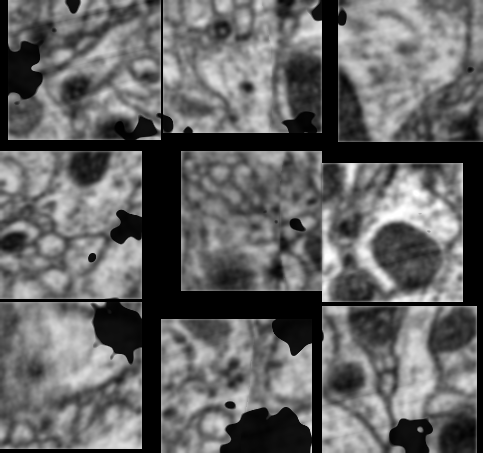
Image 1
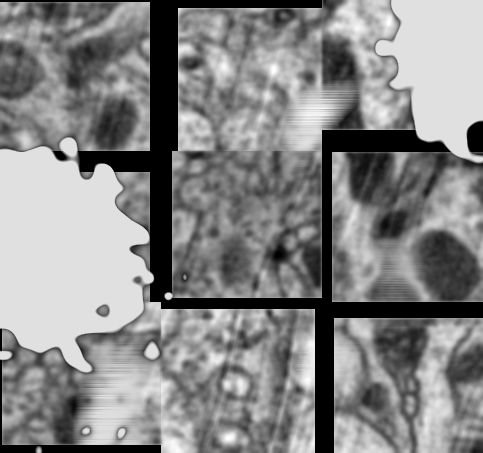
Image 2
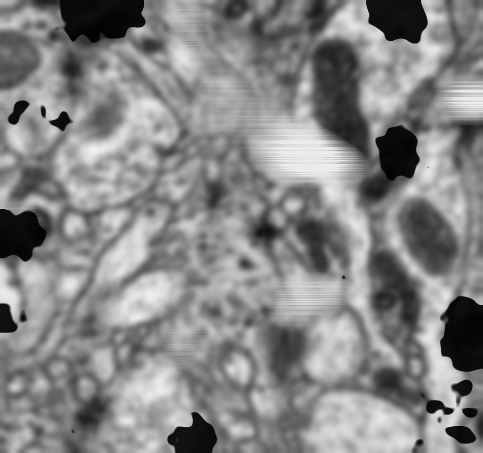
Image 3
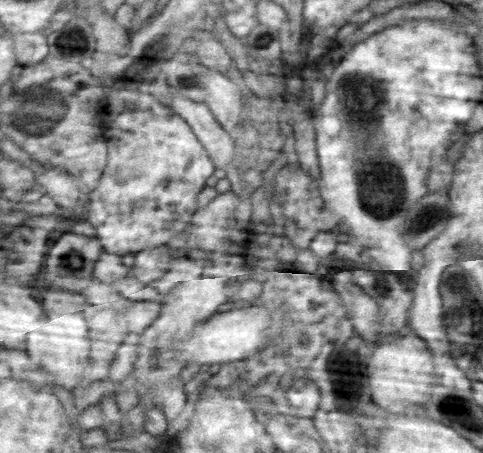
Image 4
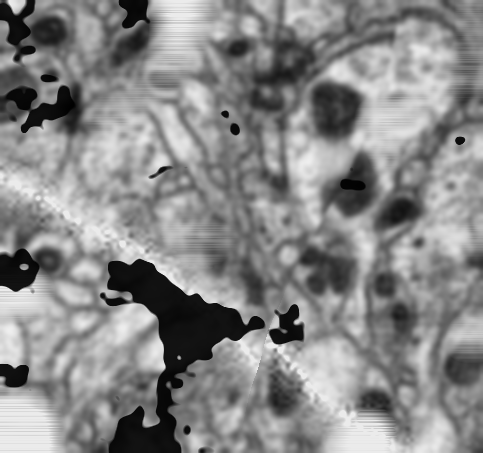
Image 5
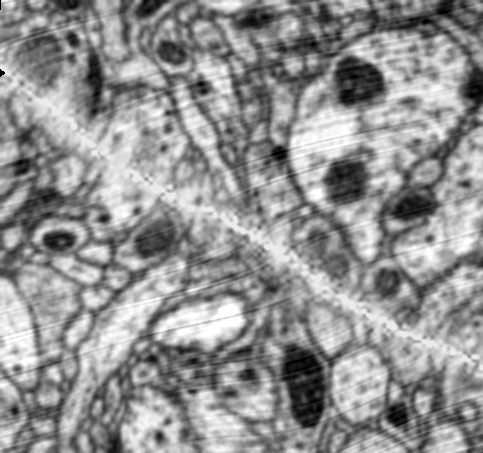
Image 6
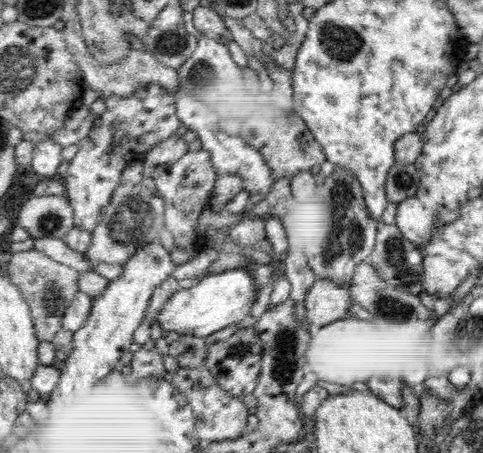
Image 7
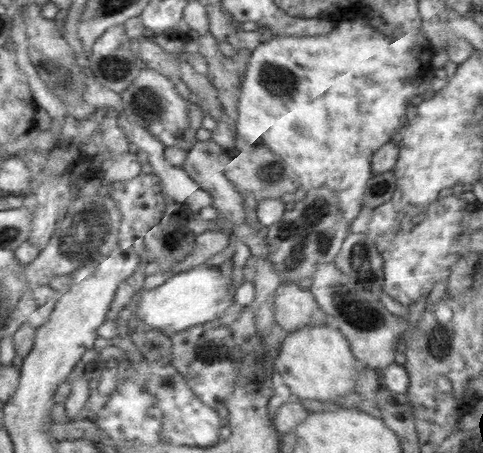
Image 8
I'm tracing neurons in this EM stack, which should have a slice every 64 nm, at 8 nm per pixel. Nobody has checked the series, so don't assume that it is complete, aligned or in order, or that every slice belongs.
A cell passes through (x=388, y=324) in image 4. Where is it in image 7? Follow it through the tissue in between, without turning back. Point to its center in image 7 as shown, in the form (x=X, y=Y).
(x=341, y=229)

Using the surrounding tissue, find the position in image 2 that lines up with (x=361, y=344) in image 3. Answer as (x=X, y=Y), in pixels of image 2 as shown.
(x=364, y=374)

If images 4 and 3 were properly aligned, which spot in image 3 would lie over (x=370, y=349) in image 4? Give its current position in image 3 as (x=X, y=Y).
(x=307, y=323)

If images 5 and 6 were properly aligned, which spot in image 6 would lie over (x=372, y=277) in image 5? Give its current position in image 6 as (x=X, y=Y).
(x=371, y=276)

